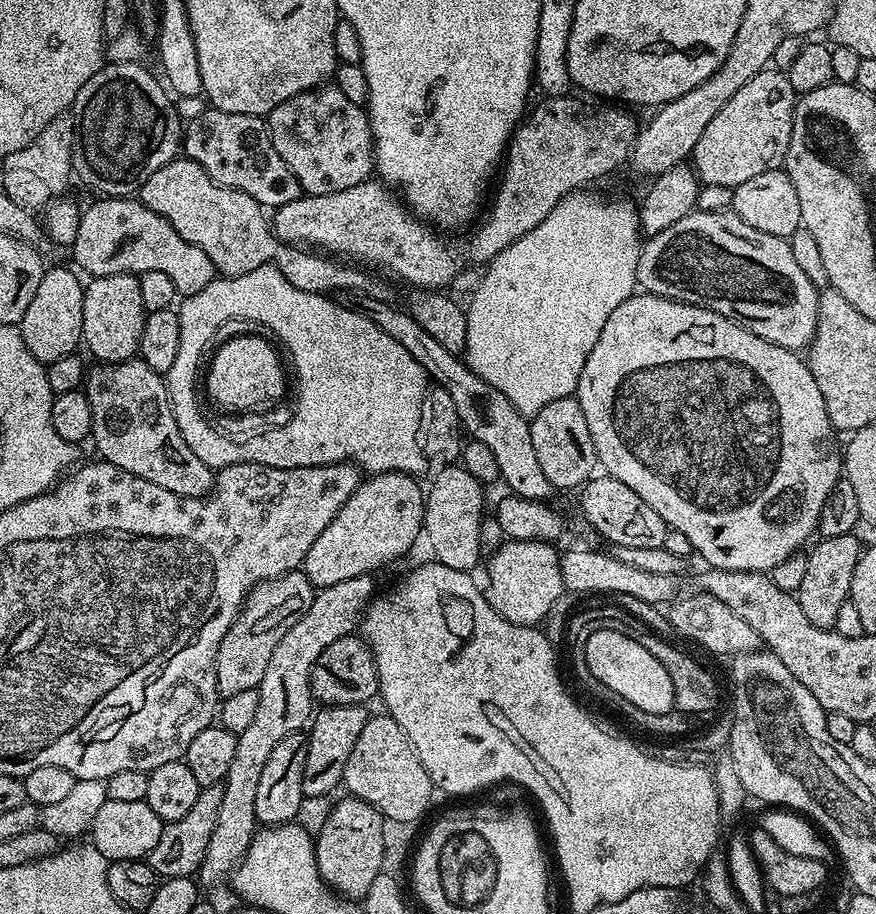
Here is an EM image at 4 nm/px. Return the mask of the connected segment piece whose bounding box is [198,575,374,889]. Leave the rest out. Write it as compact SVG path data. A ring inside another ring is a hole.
M371 575L359 576L319 589L313 595L310 610L306 610L306 614L302 614L302 618L298 618L298 622L294 622L290 630L286 630L282 642L278 642L278 647L274 649L270 663L266 666L266 674L262 674L254 722L250 722L249 728L238 733L234 762L230 762L230 770L222 781L224 793L222 806L218 808L218 822L214 826L214 834L210 834L210 846L206 846L204 861L198 873L199 883L205 889L212 888L223 880L225 883L246 854L258 831L254 798L258 798L258 781L262 778L262 770L270 759L274 746L278 746L282 738L301 731L311 721L314 701L310 674L314 662L318 662L318 654L322 654L322 650L326 650L330 642L351 636L357 631L364 609L374 596L372 580Z

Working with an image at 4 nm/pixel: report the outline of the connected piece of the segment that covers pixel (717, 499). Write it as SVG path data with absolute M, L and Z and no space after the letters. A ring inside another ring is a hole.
M634 294L629 300L622 302L622 306L618 306L618 310L614 310L614 314L610 314L610 318L606 318L606 326L602 326L602 334L598 334L598 342L594 342L594 350L590 350L590 358L586 358L586 366L582 366L582 374L574 395L577 402L582 406L582 414L586 414L586 426L590 426L590 438L594 438L594 450L596 451L599 467L607 475L618 478L618 482L626 482L626 486L630 486L630 490L634 490L634 494L638 494L638 498L642 498L642 502L646 502L646 506L654 506L654 510L658 510L658 514L662 514L662 518L668 523L669 529L682 530L682 534L686 534L686 538L690 538L692 549L698 553L698 556L700 552L700 556L705 560L705 565L708 568L771 573L773 568L779 564L784 564L791 556L799 553L817 535L822 506L826 506L826 498L842 478L842 452L838 444L836 448L835 438L837 439L837 437L834 435L830 418L826 414L826 402L822 402L818 382L809 370L807 363L801 357L799 360L796 356L799 355L793 349L774 346L770 342L766 342L766 338L758 338L758 334L754 334L749 328L744 328L730 318L726 318L709 308L703 308L697 304L678 302L661 296Z

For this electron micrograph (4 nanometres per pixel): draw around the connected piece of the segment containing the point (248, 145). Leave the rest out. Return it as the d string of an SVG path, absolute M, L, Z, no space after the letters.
M209 107L187 121L182 132L182 152L202 166L214 183L250 195L265 209L281 208L302 195L294 170L290 170L290 166L282 162L282 154L274 150L265 117L230 114Z

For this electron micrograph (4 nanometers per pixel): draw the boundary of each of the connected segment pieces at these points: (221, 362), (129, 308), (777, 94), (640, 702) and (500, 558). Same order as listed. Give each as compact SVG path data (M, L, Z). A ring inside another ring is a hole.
M233 335L212 354L206 369L206 385L212 400L232 412L260 412L284 396L284 368L274 354L268 363L268 350L261 335Z
M123 272L89 279L82 306L83 347L88 347L100 362L116 363L133 359L140 346L145 315L139 275Z
M769 66L754 74L754 78L710 118L706 130L702 130L702 138L698 138L698 146L694 146L690 164L700 177L701 185L737 188L758 174L780 168L790 146L797 99L798 94L783 71Z
M600 632L600 636L588 640L588 664L592 664L592 672L596 672L596 682L632 708L659 716L676 708L674 685L670 682L670 674L666 674L666 666L662 666L662 662L658 662L641 643L624 640L622 636L616 636L616 632Z
M508 540L492 556L487 557L488 563L488 588L486 584L486 595L490 606L506 622L514 622L522 626L539 625L547 614L555 609L561 602L560 595L565 595L566 589L560 577L561 553L556 552L557 545L546 540Z

